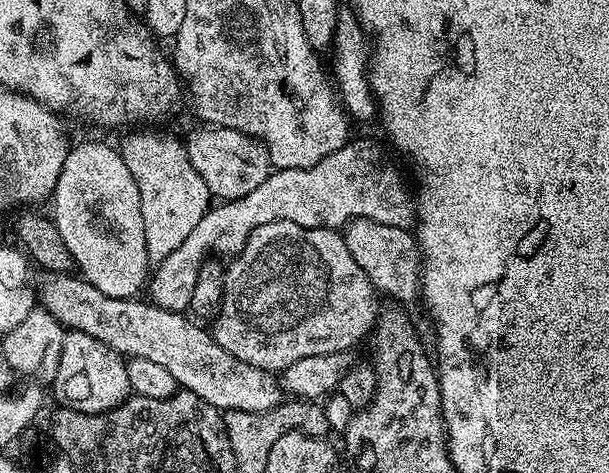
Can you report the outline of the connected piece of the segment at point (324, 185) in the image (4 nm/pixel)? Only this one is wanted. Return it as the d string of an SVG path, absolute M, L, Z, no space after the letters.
M352 137L337 152L329 152L325 160L313 164L309 168L289 168L275 170L258 188L253 188L249 196L241 196L237 200L220 201L212 205L210 210L201 216L197 228L189 232L185 244L174 252L169 252L165 260L159 262L149 278L149 301L153 306L160 306L166 310L186 311L193 300L193 288L197 284L197 272L201 272L204 262L216 250L219 254L234 256L240 254L249 240L249 236L261 224L273 224L277 220L289 220L293 224L301 224L305 228L321 228L322 230L339 230L352 222L354 218L368 218L377 220L381 224L411 228L417 222L417 206L413 201L413 194L407 191L403 183L403 174L395 167L395 162L383 151L382 141L374 142L371 138Z

